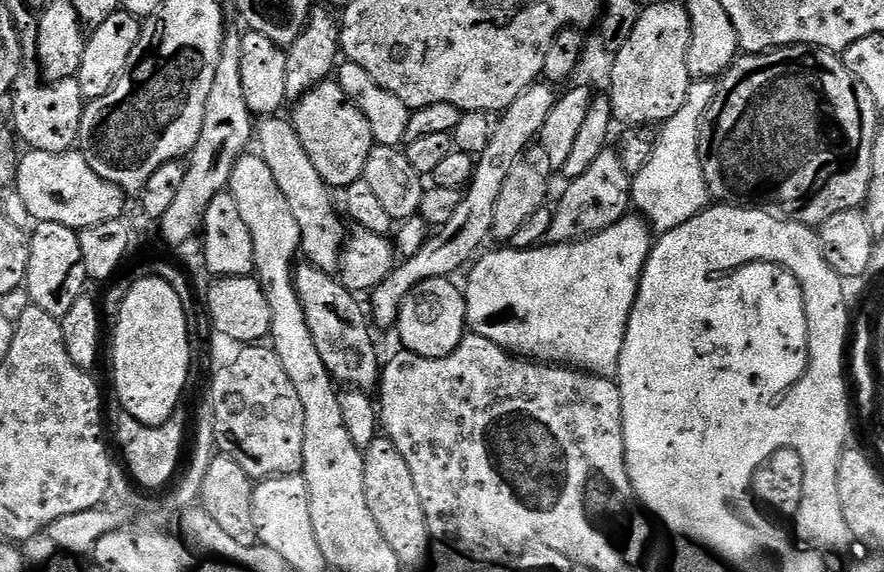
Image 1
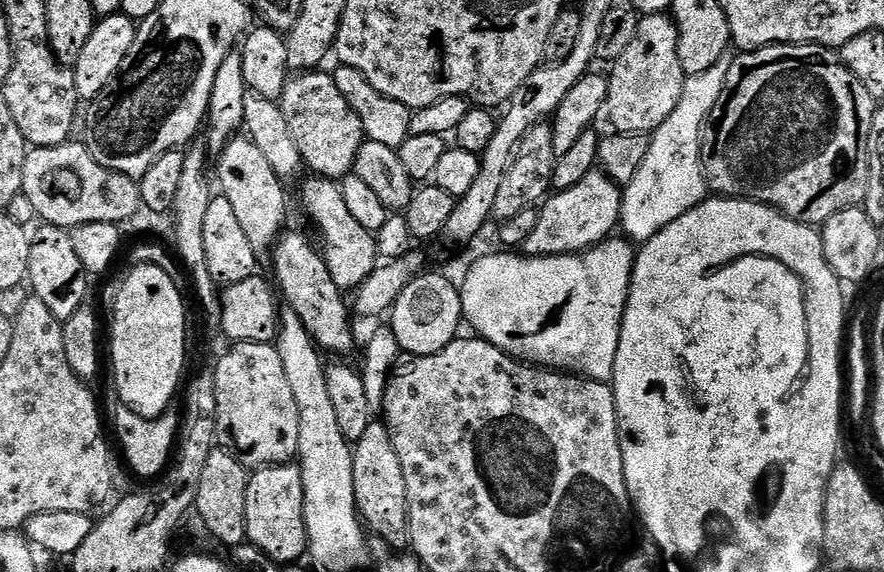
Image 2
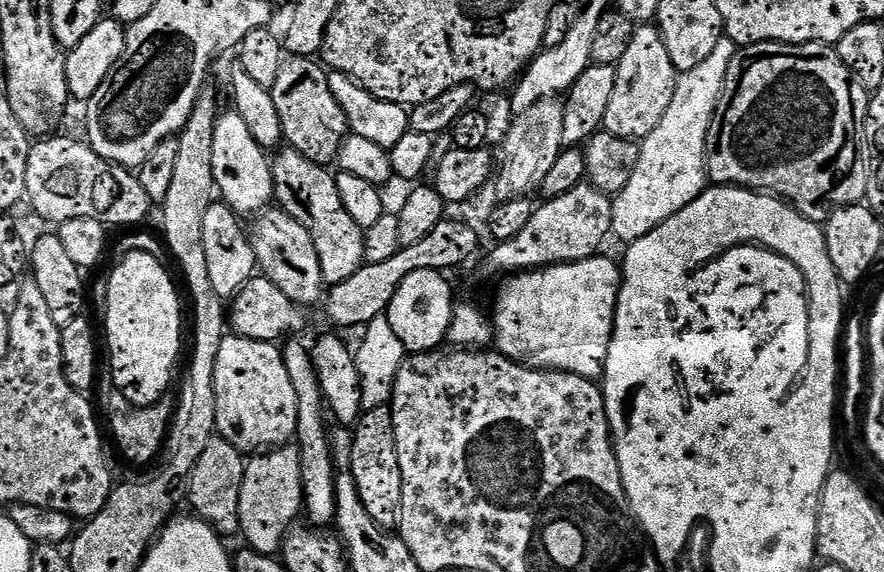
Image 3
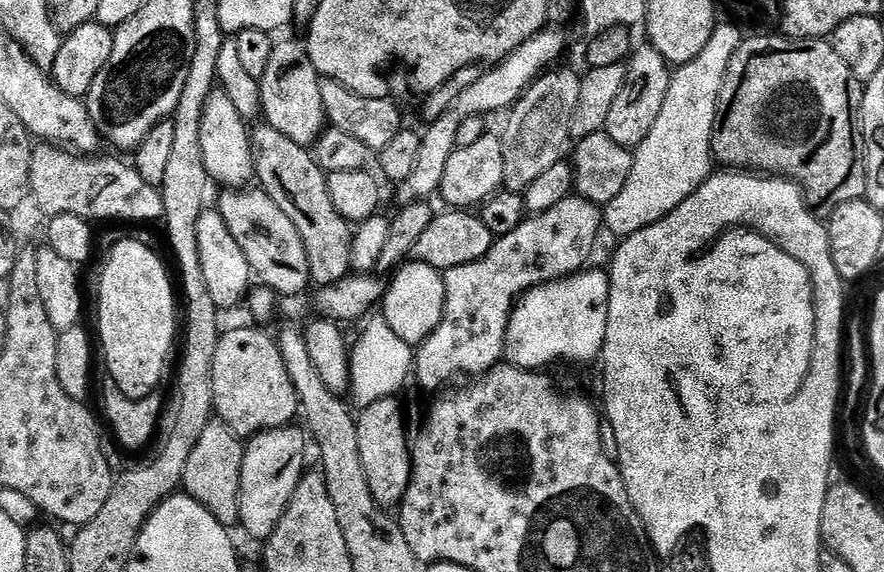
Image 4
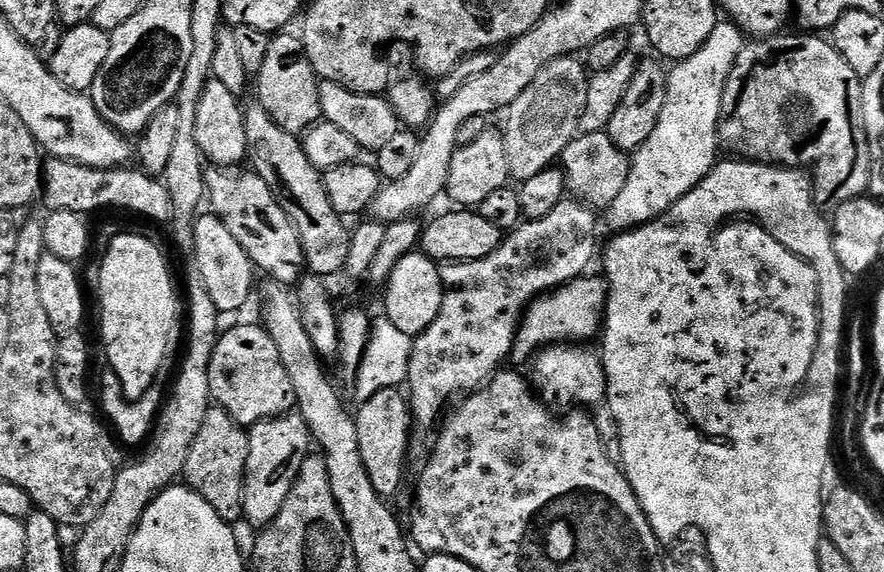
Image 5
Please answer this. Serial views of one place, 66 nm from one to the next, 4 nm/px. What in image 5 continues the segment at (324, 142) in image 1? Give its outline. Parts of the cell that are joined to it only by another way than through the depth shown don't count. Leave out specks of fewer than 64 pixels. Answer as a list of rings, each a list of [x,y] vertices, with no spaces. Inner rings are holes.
[[[276,34],[268,41],[268,50],[266,52],[266,62],[262,64],[262,70],[258,73],[254,80],[254,92],[258,95],[258,103],[260,103],[270,114],[270,118],[281,128],[293,134],[303,134],[309,128],[316,127],[321,123],[320,99],[318,98],[318,90],[321,81],[316,75],[314,66],[310,66],[307,56],[304,55],[304,42],[299,35],[284,36],[288,34]]]

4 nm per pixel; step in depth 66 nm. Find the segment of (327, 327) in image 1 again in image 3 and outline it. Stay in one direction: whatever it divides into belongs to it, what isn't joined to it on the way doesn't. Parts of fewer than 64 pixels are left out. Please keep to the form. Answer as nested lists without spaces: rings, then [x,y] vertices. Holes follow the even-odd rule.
[[[272,206],[259,213],[251,221],[250,239],[252,249],[256,255],[259,271],[286,298],[290,298],[298,306],[309,306],[325,299],[326,285],[322,278],[322,266],[318,262],[318,250],[314,250],[314,238],[306,234],[306,226],[298,226],[290,214],[286,214],[279,207]]]

